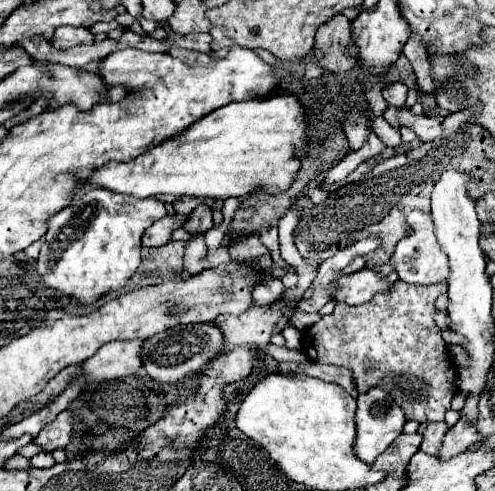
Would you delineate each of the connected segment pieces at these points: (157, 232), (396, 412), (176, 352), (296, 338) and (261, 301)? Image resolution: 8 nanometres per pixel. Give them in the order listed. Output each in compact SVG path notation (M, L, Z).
M178 213L166 215L164 219L158 219L156 223L152 223L152 225L146 229L146 233L144 233L144 237L142 237L142 245L146 245L146 247L160 247L160 245L168 243L172 231L180 229L186 219L188 219L188 217L178 215Z
M370 389L368 393L358 397L358 411L356 411L356 443L354 443L354 451L356 457L364 463L374 463L374 459L388 449L388 445L402 433L406 419L404 419L404 411L400 409L400 405L390 399L390 395L386 395L386 391L382 389Z
M196 323L174 327L146 339L142 347L146 373L160 383L180 383L182 379L202 371L210 359L222 353L222 331L212 323Z
M288 325L288 327L284 327L281 333L284 339L286 339L286 347L290 347L290 349L300 349L302 333L300 333L296 327Z
M268 277L268 281L258 283L252 293L254 293L252 299L254 299L256 305L270 305L270 303L274 303L274 301L280 299L280 295L284 293L284 285L282 285L280 279Z

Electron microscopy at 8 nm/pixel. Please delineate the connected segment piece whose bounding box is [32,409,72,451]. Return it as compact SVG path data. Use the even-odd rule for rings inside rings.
M66 409L52 423L48 423L38 433L38 437L32 439L32 443L42 447L44 451L52 451L58 447L66 447L70 441L70 435L72 435L72 411Z

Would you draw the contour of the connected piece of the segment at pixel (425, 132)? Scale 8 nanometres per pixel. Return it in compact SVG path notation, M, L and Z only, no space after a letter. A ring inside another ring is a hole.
M410 109L398 111L398 125L412 129L420 137L420 141L434 141L442 135L438 119L428 117L428 115L416 115Z

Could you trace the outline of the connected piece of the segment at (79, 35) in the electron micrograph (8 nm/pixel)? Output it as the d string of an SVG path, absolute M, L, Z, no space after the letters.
M60 27L52 39L56 49L70 49L76 45L94 43L94 35L90 29L76 29L76 27Z

